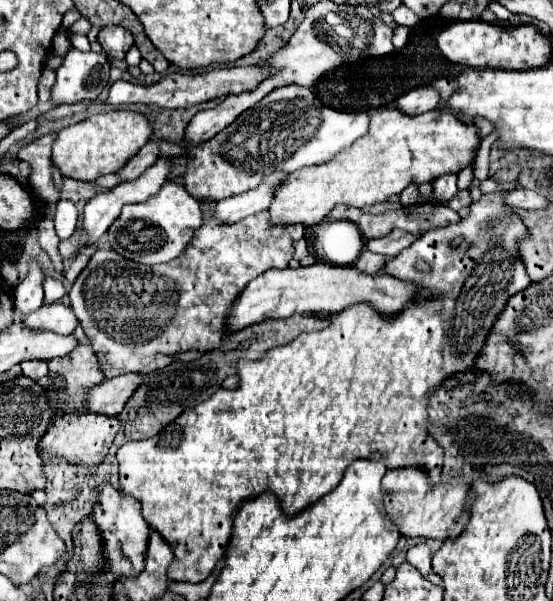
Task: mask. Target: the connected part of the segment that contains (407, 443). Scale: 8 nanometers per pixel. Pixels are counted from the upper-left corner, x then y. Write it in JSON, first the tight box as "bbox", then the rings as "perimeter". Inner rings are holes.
{"bbox":[116,190,532,582],"perimeter":[[[500,190],[494,194],[486,194],[482,196],[478,202],[474,202],[470,206],[470,216],[462,218],[458,224],[450,224],[446,228],[436,228],[426,232],[426,236],[422,234],[410,248],[402,250],[398,256],[394,256],[392,260],[388,260],[380,272],[390,274],[394,278],[406,280],[406,282],[414,282],[416,286],[420,286],[422,290],[430,292],[430,296],[426,298],[414,298],[408,306],[404,306],[396,316],[382,316],[372,304],[352,304],[350,308],[330,314],[330,322],[326,328],[316,330],[316,332],[302,332],[300,336],[296,336],[292,342],[284,344],[284,346],[274,346],[270,350],[266,350],[262,354],[262,358],[258,360],[246,360],[242,358],[238,362],[236,374],[238,374],[238,388],[228,390],[228,388],[220,388],[216,394],[212,394],[208,400],[200,402],[192,412],[182,412],[174,422],[170,422],[158,436],[152,436],[148,440],[140,440],[140,442],[128,442],[124,444],[116,458],[120,464],[120,490],[124,494],[134,496],[136,500],[140,500],[142,504],[142,516],[144,520],[150,524],[150,528],[154,528],[156,532],[162,534],[162,538],[170,544],[170,548],[176,554],[176,562],[170,566],[168,574],[170,580],[178,580],[178,582],[202,582],[216,566],[216,562],[222,558],[222,554],[226,552],[226,542],[228,542],[228,522],[234,520],[236,510],[242,502],[246,502],[248,498],[258,496],[264,490],[272,490],[280,502],[282,502],[282,510],[286,514],[296,514],[300,510],[304,510],[306,506],[314,504],[316,500],[320,500],[324,494],[328,494],[330,490],[334,490],[342,476],[346,466],[356,460],[356,458],[372,458],[372,460],[380,460],[386,456],[388,468],[402,468],[402,466],[424,466],[430,472],[430,482],[436,484],[440,480],[442,474],[442,462],[444,462],[444,450],[442,446],[428,434],[428,398],[432,396],[434,390],[438,390],[442,386],[442,382],[454,374],[466,372],[466,370],[476,370],[476,360],[480,356],[480,350],[486,344],[486,338],[494,326],[494,322],[498,320],[498,316],[502,314],[502,310],[506,308],[506,302],[518,294],[524,292],[532,280],[526,276],[526,266],[522,264],[518,246],[522,244],[522,240],[528,238],[528,228],[522,224],[522,218],[514,212],[512,206],[504,204],[504,196],[510,194],[508,190]],[[456,238],[462,238],[460,244],[454,244]],[[418,262],[426,262],[430,266],[428,272],[422,272],[416,268]]]}

